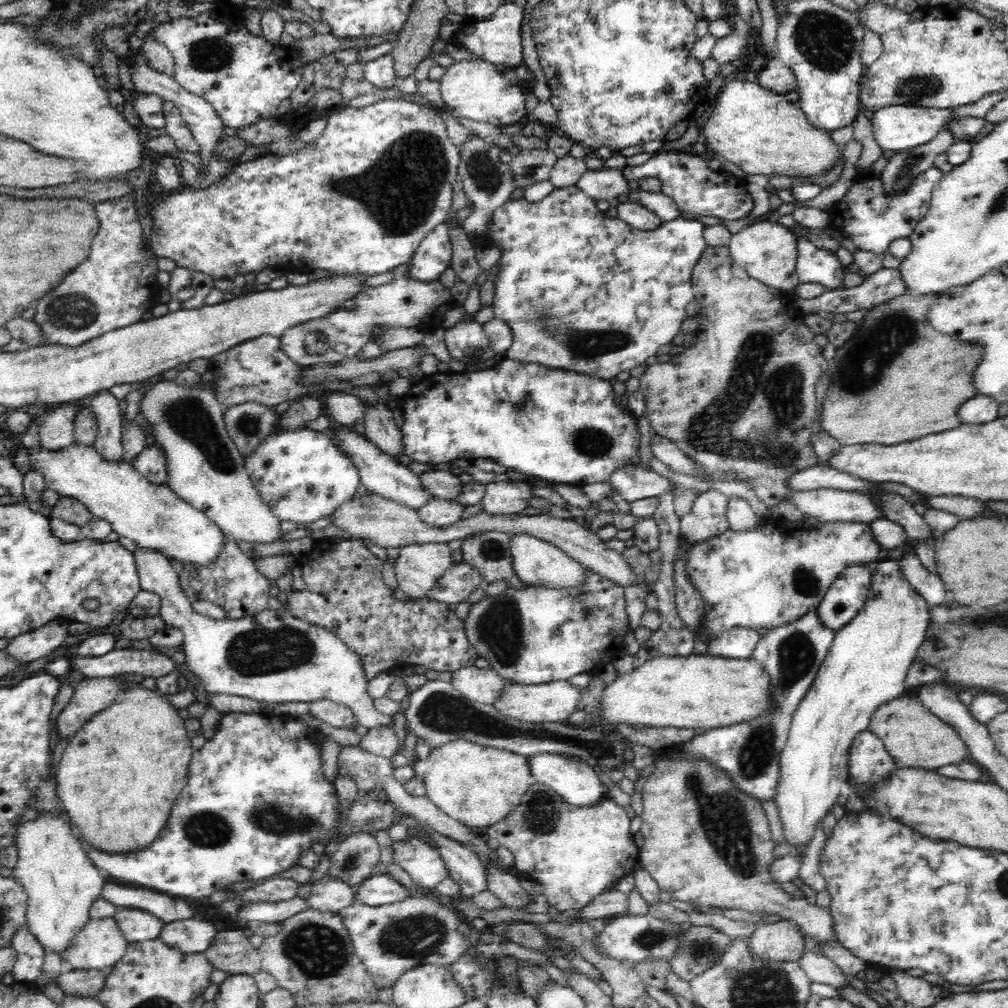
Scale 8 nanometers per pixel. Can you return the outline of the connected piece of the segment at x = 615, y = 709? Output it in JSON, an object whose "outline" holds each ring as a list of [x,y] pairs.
{"outline":[[[704,654],[690,656],[656,656],[626,674],[618,674],[602,696],[600,716],[612,724],[644,725],[645,727],[676,727],[714,729],[732,726],[763,713],[769,707],[769,678],[756,661],[722,658]]]}

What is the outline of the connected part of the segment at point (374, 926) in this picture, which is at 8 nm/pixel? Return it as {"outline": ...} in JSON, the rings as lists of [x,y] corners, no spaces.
{"outline":[[[432,896],[406,897],[402,902],[388,903],[382,906],[366,906],[364,903],[352,903],[350,906],[339,910],[338,914],[343,919],[344,926],[348,929],[354,944],[354,951],[372,975],[375,985],[381,988],[390,988],[396,984],[401,974],[420,965],[438,965],[450,968],[452,964],[466,957],[466,950],[470,942],[466,936],[458,932],[458,918],[454,908],[438,902]]]}

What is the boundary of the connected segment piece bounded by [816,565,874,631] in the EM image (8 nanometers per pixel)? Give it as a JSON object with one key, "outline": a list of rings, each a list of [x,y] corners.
{"outline":[[[870,565],[844,568],[816,607],[824,626],[840,630],[861,612],[868,598],[873,571]]]}

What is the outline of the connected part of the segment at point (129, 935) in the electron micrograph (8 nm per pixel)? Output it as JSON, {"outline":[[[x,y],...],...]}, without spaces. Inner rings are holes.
{"outline":[[[118,908],[113,917],[129,944],[158,939],[165,925],[159,918],[140,909]]]}

